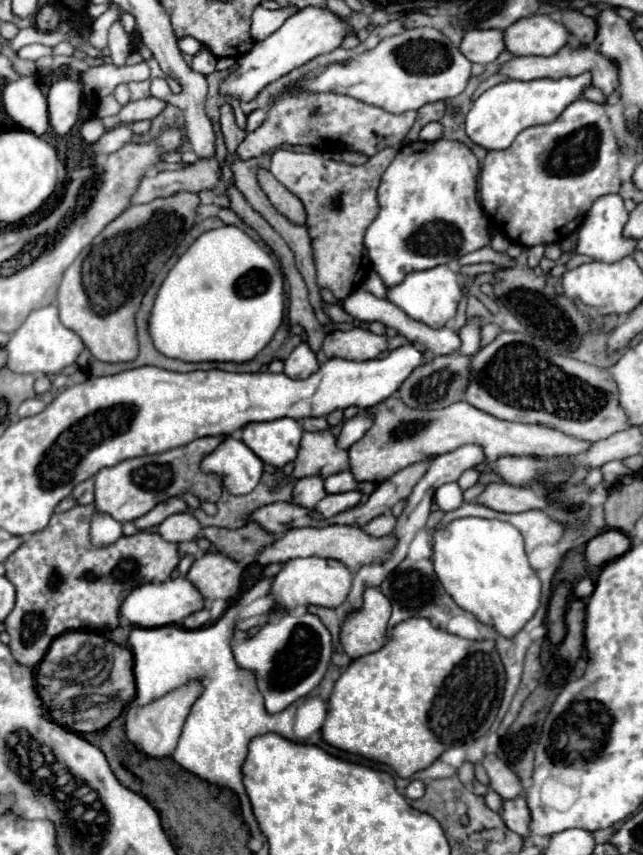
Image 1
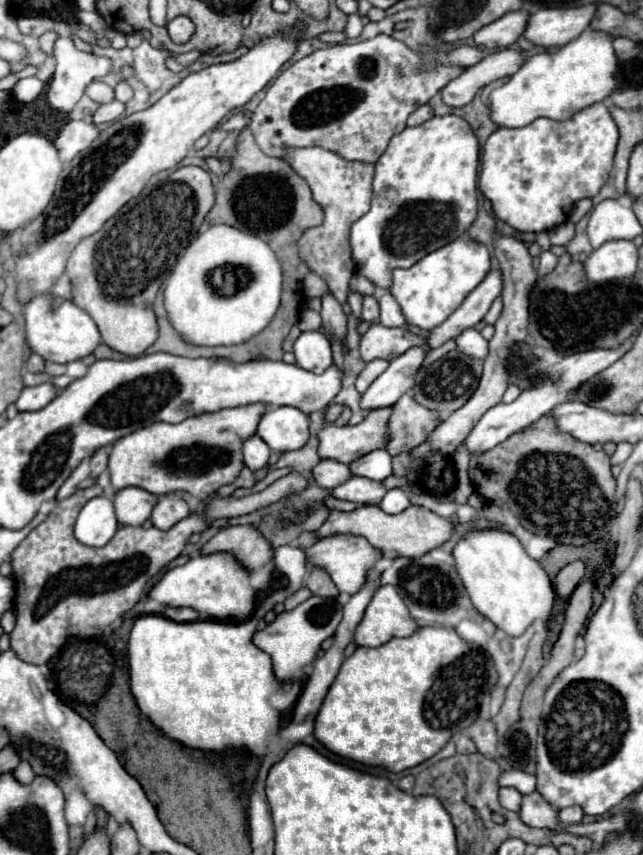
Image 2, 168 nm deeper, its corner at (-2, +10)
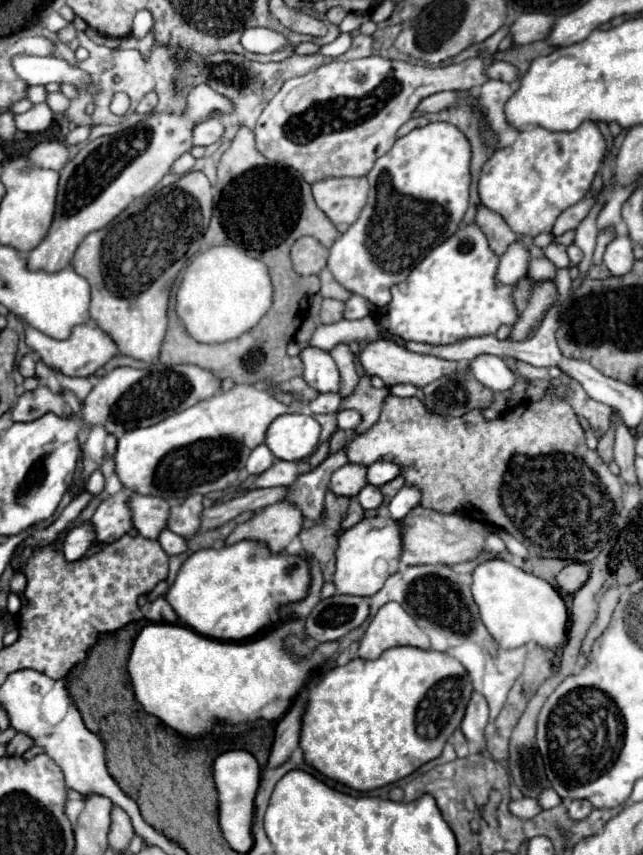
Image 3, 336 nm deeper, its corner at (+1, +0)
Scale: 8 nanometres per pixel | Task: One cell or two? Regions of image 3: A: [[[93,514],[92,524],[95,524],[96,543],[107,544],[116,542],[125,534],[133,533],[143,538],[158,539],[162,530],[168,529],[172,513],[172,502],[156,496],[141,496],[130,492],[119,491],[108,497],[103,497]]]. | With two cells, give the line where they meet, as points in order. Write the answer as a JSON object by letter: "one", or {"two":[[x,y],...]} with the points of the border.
{"A":{"two":[[131,494],[128,506],[131,513],[131,523],[135,531]]}}

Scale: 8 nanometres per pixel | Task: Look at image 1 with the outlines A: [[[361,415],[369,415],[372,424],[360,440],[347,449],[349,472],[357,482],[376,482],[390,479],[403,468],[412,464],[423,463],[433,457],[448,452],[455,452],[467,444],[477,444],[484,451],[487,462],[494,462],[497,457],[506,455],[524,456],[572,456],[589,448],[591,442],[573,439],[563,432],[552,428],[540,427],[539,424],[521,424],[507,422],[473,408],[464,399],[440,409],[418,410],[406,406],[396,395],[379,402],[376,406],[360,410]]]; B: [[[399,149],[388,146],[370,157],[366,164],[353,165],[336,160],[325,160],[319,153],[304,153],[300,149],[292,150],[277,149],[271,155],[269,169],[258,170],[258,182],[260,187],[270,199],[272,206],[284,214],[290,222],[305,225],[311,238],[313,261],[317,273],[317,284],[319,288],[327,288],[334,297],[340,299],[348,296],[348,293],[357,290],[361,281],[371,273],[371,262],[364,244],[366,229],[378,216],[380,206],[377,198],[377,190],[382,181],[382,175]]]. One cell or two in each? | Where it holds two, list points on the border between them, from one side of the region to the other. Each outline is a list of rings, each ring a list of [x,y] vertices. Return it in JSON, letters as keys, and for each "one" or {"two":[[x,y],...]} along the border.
{"A":"one","B":{"two":[[269,169],[301,202],[304,208],[305,224]]}}

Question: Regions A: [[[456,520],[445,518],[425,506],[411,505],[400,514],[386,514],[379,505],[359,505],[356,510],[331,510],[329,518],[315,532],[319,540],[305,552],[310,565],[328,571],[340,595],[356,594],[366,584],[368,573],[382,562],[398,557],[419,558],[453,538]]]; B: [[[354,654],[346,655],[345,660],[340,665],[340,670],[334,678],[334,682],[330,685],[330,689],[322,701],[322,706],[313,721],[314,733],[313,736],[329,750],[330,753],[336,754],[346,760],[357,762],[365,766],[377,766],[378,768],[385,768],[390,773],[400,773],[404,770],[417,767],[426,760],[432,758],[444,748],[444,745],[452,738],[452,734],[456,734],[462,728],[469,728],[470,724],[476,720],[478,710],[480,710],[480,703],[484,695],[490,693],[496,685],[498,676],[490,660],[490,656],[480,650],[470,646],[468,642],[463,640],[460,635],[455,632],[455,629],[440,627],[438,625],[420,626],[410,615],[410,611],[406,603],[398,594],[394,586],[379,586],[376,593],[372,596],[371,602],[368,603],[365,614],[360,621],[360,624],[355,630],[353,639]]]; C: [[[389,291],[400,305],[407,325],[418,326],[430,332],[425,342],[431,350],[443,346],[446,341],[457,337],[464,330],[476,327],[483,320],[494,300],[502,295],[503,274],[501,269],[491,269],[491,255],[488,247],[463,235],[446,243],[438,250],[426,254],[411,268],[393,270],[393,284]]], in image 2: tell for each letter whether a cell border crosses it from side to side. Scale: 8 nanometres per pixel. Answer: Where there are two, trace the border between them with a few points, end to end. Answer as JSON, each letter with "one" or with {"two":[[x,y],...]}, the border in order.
{"A":{"two":[[319,539],[340,532],[363,535],[379,549],[383,559]]},"B":{"two":[[420,626],[410,635],[392,637],[380,645],[354,646]]},"C":{"two":[[490,268],[463,302],[444,321],[429,331]]}}

